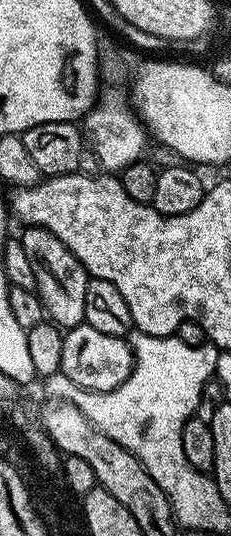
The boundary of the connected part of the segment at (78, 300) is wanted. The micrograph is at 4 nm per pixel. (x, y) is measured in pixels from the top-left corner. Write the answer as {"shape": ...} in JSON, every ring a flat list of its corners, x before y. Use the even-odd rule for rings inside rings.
{"shape":[[25,227,19,238,23,249,27,252,27,261,31,261,31,270,35,272,37,296,45,307,45,314,62,329,78,327,85,322,87,309,87,285,91,278,85,266,51,233,42,227]]}

